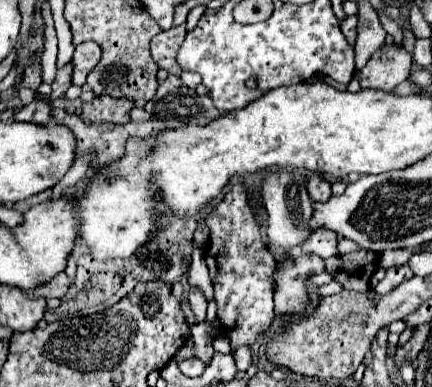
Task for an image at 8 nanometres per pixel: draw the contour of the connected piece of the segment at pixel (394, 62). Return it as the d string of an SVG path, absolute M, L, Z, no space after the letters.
M381 45L369 59L369 63L359 71L359 83L363 89L383 89L391 91L395 85L403 83L411 73L413 57L405 47Z

